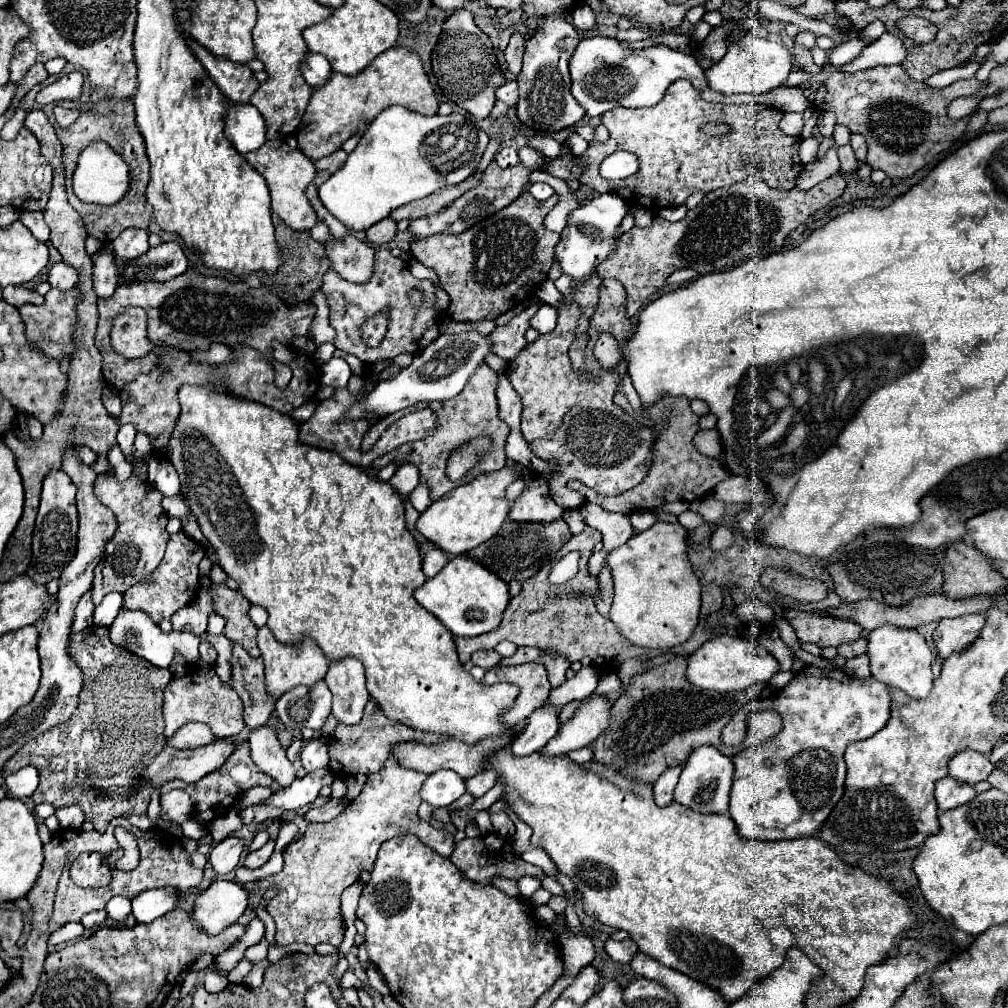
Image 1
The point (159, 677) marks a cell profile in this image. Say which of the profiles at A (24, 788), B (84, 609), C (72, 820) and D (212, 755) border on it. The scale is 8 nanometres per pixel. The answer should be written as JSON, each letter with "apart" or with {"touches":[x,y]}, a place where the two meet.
{"A":{"touches":[34,768]},"B":{"touches":[83,629]},"C":{"touches":[73,805]},"D":{"touches":[149,780]}}

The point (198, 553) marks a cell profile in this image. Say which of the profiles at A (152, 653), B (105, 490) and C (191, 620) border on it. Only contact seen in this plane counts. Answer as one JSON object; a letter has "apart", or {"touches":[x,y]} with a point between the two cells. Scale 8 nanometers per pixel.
{"A":{"touches":[144,612]},"B":{"touches":[155,568]},"C":{"touches":[186,605]}}

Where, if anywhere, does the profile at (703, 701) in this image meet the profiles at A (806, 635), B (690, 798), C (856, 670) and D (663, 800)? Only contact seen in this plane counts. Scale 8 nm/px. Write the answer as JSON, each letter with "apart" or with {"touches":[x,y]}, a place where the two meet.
{"A":"apart","B":{"touches":[709,745]},"C":"apart","D":{"touches":[664,772]}}

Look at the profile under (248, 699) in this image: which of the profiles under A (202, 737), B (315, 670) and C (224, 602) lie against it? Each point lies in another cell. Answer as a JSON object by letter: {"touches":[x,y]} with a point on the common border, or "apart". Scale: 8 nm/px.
{"A":"apart","B":{"touches":[264,679]},"C":{"touches":[246,650]}}

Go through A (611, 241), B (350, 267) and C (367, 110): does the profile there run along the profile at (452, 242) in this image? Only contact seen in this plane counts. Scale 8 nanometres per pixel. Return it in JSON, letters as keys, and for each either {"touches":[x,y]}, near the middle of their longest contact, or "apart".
{"A":{"touches":[554,247]},"B":"apart","C":"apart"}

